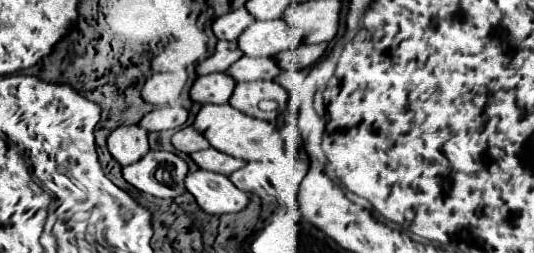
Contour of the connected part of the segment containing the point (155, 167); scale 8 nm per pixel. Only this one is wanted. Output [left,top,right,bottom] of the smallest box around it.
[122,151,188,199]

